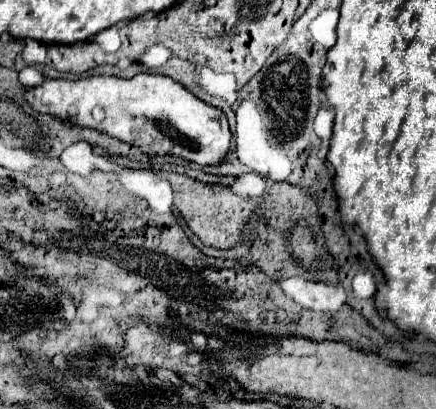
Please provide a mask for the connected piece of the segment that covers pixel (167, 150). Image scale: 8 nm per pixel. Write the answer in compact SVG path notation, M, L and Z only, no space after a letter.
M137 74L129 80L117 76L89 76L81 80L67 78L45 80L35 88L27 88L25 98L37 112L55 114L59 118L69 118L79 126L101 130L127 144L139 146L145 154L175 154L201 166L219 166L229 154L231 130L227 124L227 116L219 108L195 98L189 90L185 90L179 82L175 82L169 76Z

